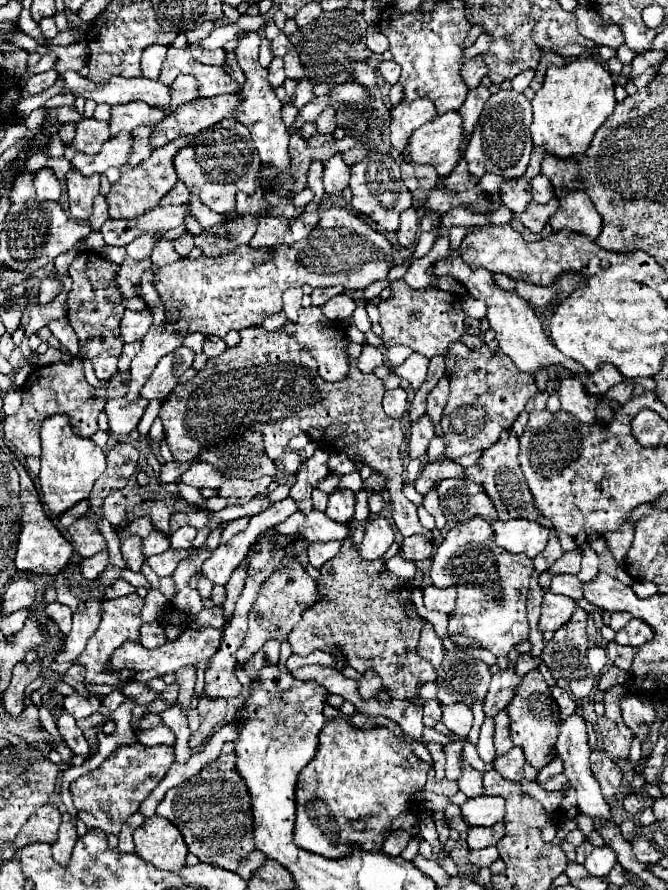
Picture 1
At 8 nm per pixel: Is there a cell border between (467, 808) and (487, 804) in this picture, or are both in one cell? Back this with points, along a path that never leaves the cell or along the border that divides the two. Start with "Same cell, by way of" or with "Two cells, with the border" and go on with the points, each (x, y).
Same cell, by way of (477, 808)

